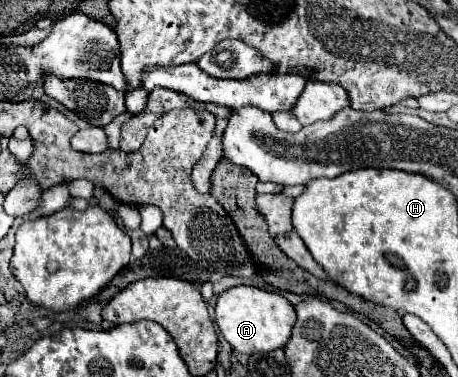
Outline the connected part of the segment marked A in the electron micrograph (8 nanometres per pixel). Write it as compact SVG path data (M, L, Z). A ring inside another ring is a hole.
M241 285L241 287L231 287L217 297L215 319L221 335L235 351L253 355L285 347L295 323L295 309L279 293L269 293L257 287Z

